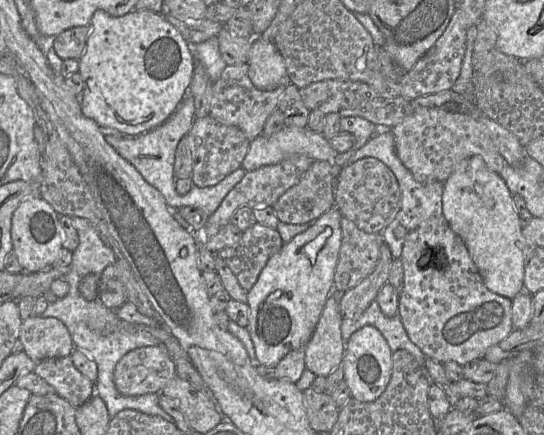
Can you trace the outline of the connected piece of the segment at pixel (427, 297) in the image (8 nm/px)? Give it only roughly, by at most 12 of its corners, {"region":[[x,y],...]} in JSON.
{"region":[[443,215],[404,236],[398,316],[461,366],[513,330]]}

